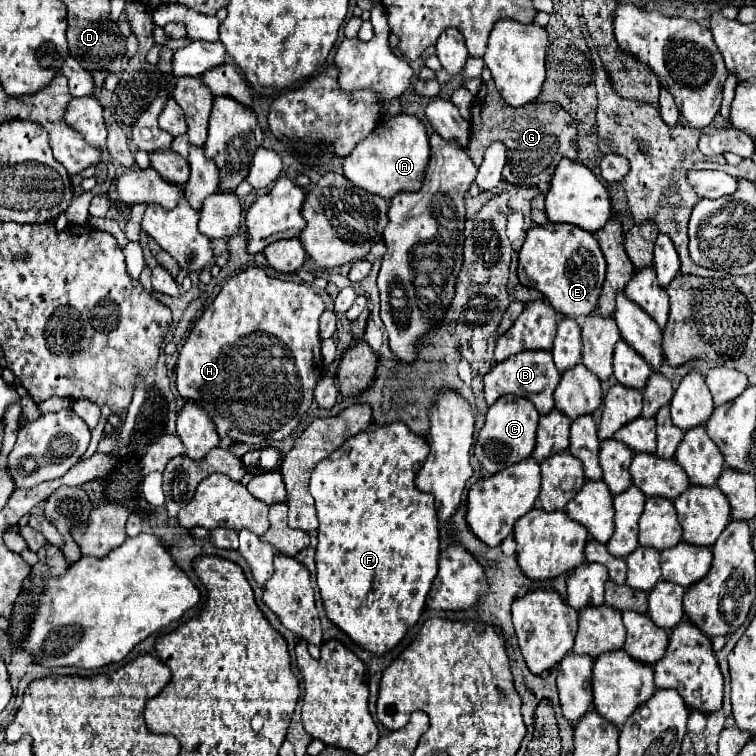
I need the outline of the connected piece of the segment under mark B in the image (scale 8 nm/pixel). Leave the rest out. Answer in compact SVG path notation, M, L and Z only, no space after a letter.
M518 352L512 358L506 358L502 362L498 362L486 376L484 376L484 398L488 404L494 404L500 396L522 396L528 398L536 410L540 414L550 414L550 410L554 408L554 400L552 394L556 390L560 382L558 370L552 362L552 354L550 352Z

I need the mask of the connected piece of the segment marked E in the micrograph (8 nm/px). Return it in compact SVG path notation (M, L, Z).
M572 224L532 226L520 248L518 278L522 286L542 292L552 308L564 316L578 318L596 310L602 290L606 262L594 234Z

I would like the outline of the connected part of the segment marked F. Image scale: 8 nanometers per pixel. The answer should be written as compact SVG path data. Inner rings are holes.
M392 422L392 424L384 424L384 426L376 426L376 428L368 428L352 438L348 438L338 450L334 450L328 458L324 458L322 462L316 464L312 478L310 478L310 494L316 500L316 512L318 512L318 546L316 546L316 584L320 588L320 596L324 602L324 610L326 616L340 628L344 630L352 642L356 642L360 648L372 652L372 654L384 654L390 648L394 648L402 636L410 630L410 626L414 626L424 610L426 604L426 596L428 590L432 586L432 580L436 578L438 572L438 554L440 554L440 534L438 534L438 518L434 512L434 496L420 492L414 486L414 476L416 470L420 470L422 462L426 460L430 452L428 440L410 432L410 428L404 422Z

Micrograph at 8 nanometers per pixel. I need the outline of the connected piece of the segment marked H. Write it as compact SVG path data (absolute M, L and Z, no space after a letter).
M248 268L248 270L238 272L222 286L220 294L198 318L198 322L194 324L192 332L186 338L186 344L180 348L178 364L176 364L176 388L180 392L180 396L184 400L192 400L192 402L200 404L208 412L208 416L214 420L214 424L218 428L218 436L222 440L230 438L232 442L246 442L246 444L254 444L254 446L260 446L270 440L284 440L300 424L300 418L310 408L310 404L314 400L314 388L316 388L318 376L322 374L324 364L322 364L322 356L320 356L320 336L318 336L318 318L322 312L324 312L324 302L308 284L268 278L262 268Z

